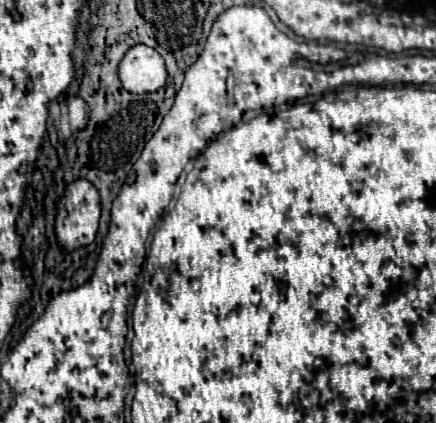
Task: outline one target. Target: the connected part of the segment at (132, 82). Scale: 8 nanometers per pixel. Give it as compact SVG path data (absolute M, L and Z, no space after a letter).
M135 45L119 63L119 79L129 93L157 91L167 81L163 57L147 45Z

